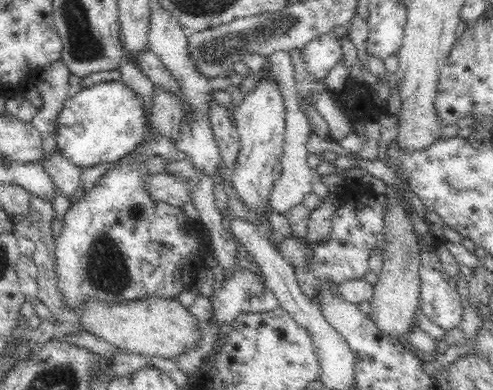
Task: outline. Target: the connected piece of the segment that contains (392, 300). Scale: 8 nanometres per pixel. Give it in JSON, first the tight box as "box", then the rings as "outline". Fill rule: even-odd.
{"box":[370,197,420,342],"outline":[[[390,197],[390,205],[386,210],[386,247],[382,253],[382,270],[378,275],[378,283],[374,286],[371,299],[373,311],[370,319],[375,327],[392,341],[403,342],[414,327],[414,316],[418,311],[420,299],[420,281],[418,278],[417,235],[413,231],[412,221],[405,215],[403,208],[398,206],[396,199]]]}

